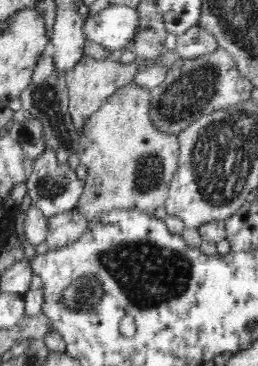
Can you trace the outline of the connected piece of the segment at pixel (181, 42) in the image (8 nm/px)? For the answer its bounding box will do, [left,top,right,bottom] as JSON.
[175,25,219,59]

